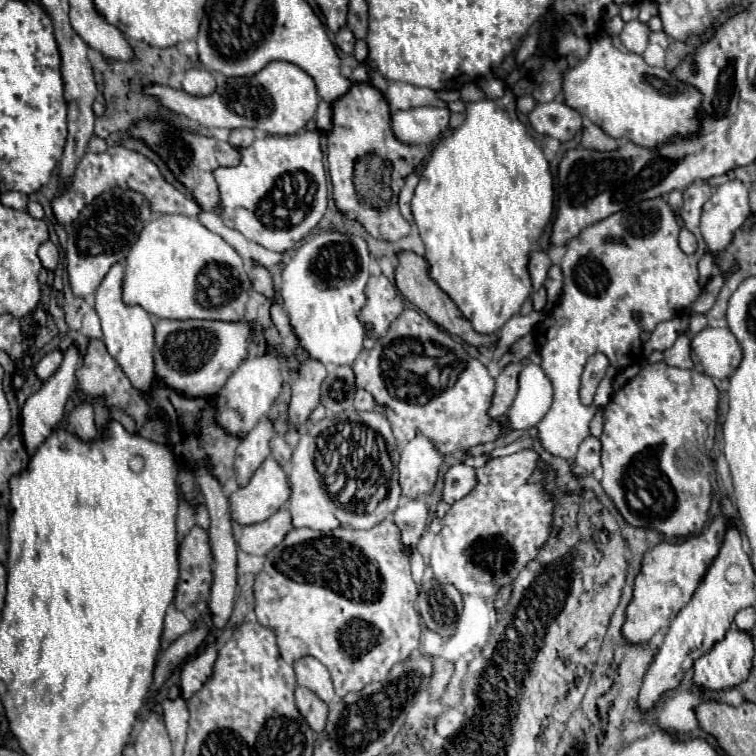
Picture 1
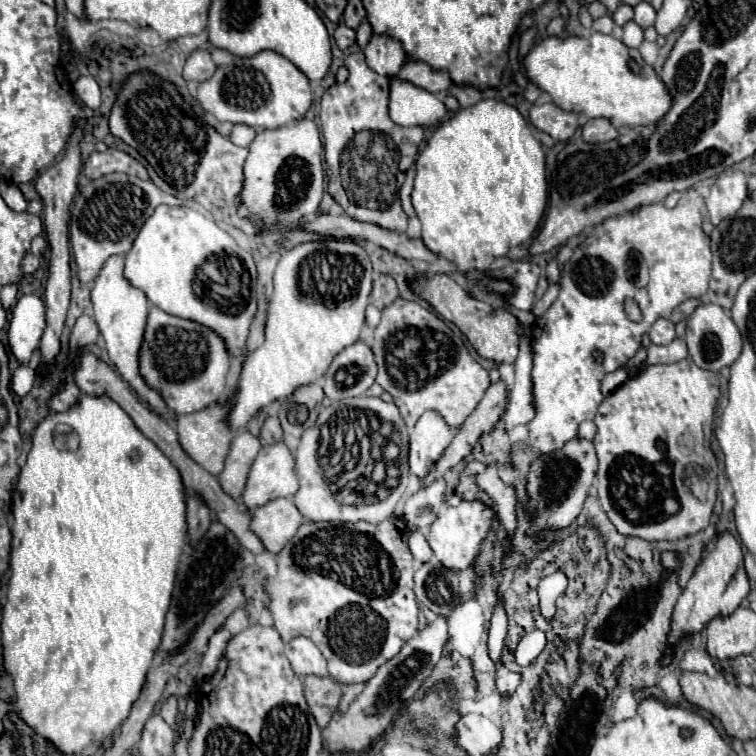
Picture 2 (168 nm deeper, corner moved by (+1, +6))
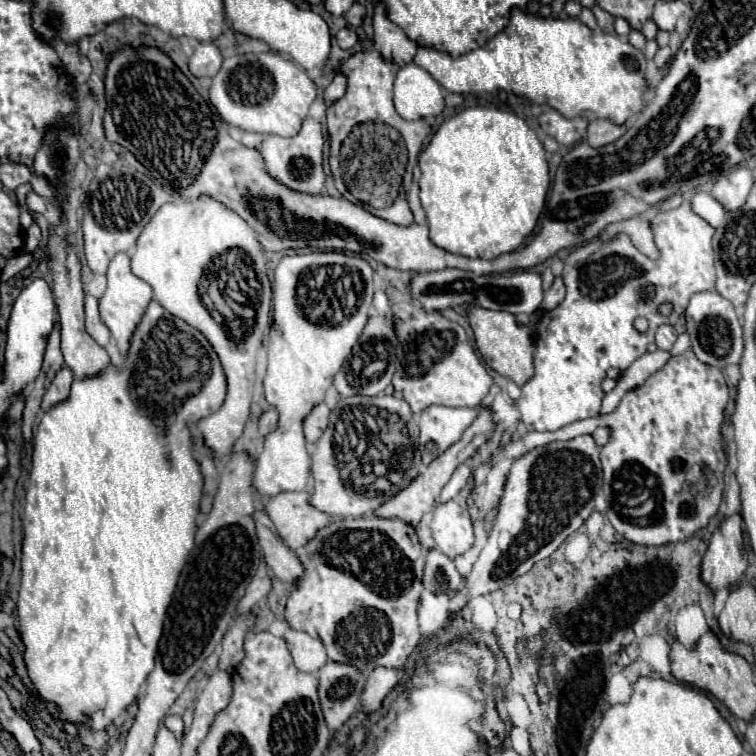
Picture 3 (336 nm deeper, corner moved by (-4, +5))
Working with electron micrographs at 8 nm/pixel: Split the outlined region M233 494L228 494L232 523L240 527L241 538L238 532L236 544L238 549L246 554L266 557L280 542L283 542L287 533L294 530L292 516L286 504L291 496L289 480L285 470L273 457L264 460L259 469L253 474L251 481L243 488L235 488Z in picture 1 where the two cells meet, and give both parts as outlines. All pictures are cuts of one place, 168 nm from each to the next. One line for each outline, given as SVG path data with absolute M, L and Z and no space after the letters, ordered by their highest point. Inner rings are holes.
M273 457L264 460L259 469L253 474L251 481L243 488L235 488L233 494L228 494L230 500L230 513L232 523L241 527L242 525L263 522L263 519L271 517L281 508L286 507L291 496L289 480L285 470Z
M287 507L281 508L263 522L242 525L241 538L238 532L236 544L238 549L246 554L266 557L280 542L283 542L287 533L294 530L292 516Z

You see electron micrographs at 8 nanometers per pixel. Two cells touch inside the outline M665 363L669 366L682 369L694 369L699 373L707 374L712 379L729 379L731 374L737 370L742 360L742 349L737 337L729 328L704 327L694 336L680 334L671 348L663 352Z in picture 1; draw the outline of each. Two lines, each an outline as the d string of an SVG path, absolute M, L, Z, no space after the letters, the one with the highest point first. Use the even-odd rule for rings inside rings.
M704 327L691 336L694 370L712 379L729 379L742 360L742 349L729 328Z
M686 333L680 334L673 346L663 352L665 363L676 368L694 369L694 364L690 356L690 345L691 336Z

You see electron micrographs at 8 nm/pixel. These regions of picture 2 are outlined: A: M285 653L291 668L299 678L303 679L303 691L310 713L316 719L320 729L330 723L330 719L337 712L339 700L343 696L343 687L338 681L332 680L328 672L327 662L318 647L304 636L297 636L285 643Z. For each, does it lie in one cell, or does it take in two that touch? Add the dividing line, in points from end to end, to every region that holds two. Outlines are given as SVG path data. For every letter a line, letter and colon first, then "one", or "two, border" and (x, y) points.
A: two, border (329, 677), (306, 675), (302, 678)

